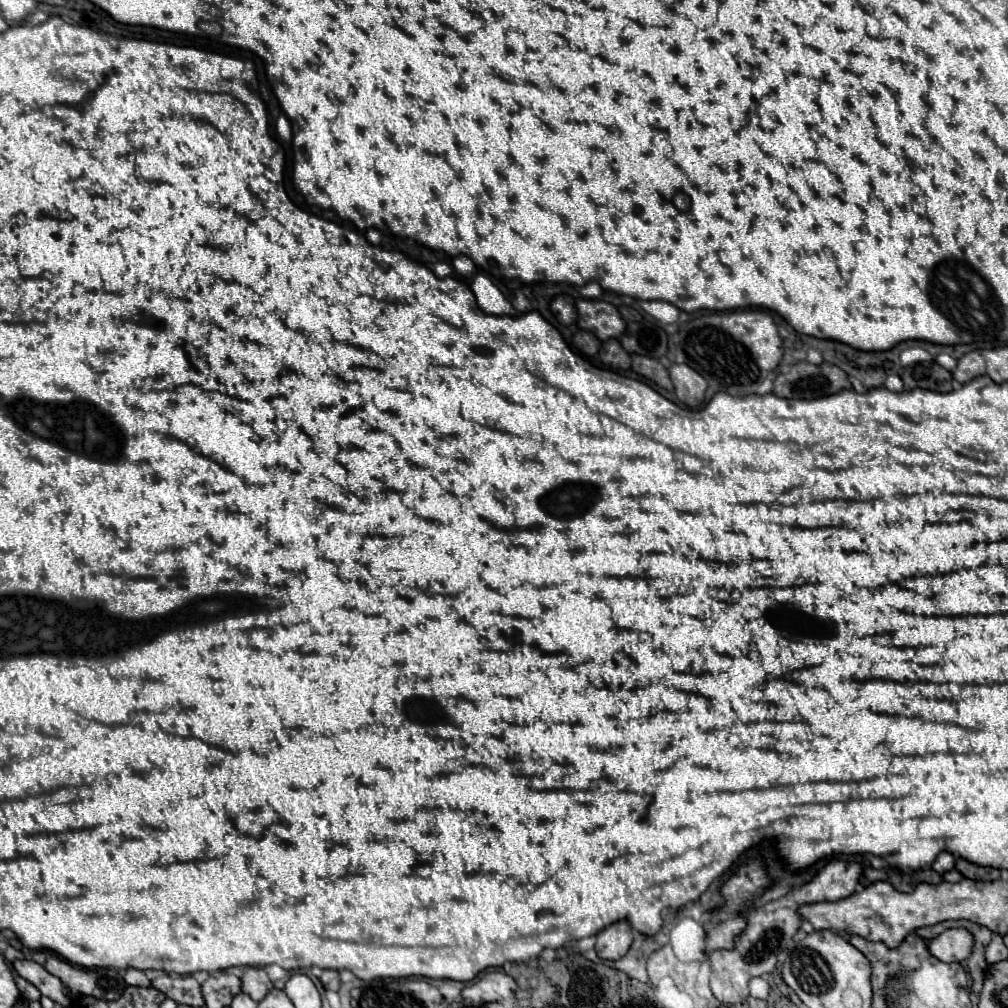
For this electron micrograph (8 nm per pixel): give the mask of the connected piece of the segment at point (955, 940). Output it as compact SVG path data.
M952 928L930 942L930 954L942 962L962 962L970 956L974 938L966 928Z

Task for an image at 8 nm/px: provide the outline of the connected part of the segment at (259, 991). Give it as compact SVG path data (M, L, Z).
M248 968L242 976L242 992L246 992L256 1002L260 1002L272 988L274 984L266 976L264 968Z

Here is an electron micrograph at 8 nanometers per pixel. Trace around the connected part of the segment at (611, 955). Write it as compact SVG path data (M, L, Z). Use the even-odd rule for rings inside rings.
M618 920L596 936L596 952L604 960L620 960L634 940L634 930L628 920Z

